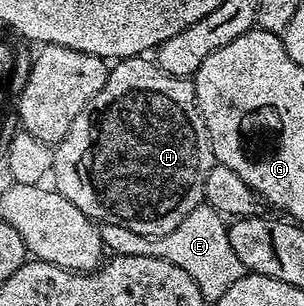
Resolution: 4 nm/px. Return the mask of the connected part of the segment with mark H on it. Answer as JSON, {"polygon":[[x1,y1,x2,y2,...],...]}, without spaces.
{"polygon":[[146,56,123,58,115,61,109,67,104,80,104,88,100,88,100,92,96,92,96,96,92,96,92,100,88,100,84,112,80,112,80,116,76,116,76,120,72,120,72,128,68,128,64,140,60,140,53,147,52,179,54,178,54,182,52,182,52,186,72,204,76,204,76,208,80,208,80,212,84,212,88,217,93,218,95,223,120,224,120,228,140,232,140,236,163,238,165,234,177,228,180,220,184,220,184,216,188,216,188,212,192,212,196,207,203,205,204,202,204,165,202,166,202,158,198,155,200,115,193,81,190,78,172,76,161,70,157,61,150,59,149,62,148,59,149,57]]}

